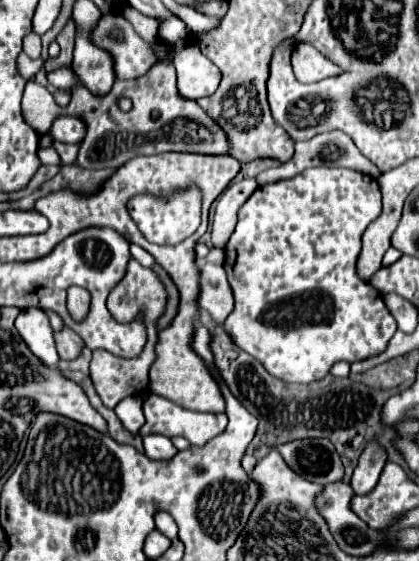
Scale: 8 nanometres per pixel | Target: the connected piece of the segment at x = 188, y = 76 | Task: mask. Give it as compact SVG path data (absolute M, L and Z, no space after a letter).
M185 46L179 50L177 60L177 88L183 96L197 100L211 96L219 86L219 68L205 58L197 46Z

